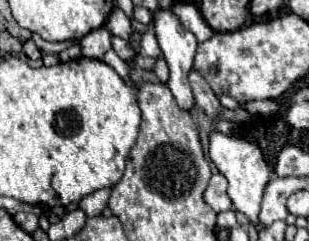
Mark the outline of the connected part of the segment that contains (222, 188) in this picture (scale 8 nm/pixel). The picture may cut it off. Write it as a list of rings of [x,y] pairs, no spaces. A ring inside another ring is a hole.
[[[215,173],[211,177],[211,183],[205,191],[205,203],[217,213],[231,209],[231,199],[227,195],[227,179],[221,173]]]

